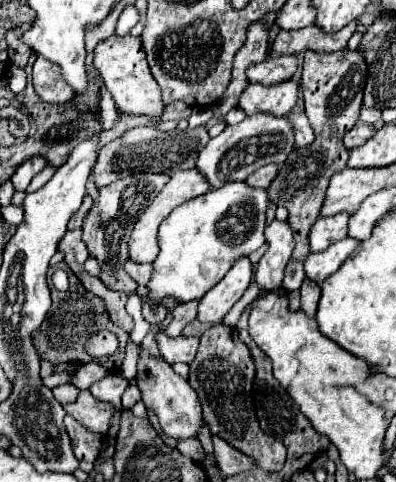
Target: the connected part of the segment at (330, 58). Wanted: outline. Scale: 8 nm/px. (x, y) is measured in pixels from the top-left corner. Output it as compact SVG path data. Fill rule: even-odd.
M337 50L337 52L305 52L301 86L305 96L305 112L317 134L313 146L305 150L293 150L287 162L281 164L281 170L273 184L269 186L269 200L277 206L289 210L289 224L295 230L295 250L291 260L303 262L309 254L309 230L321 214L329 178L335 172L341 172L347 166L349 152L343 146L343 136L359 120L359 110L363 106L363 88L367 82L367 64L363 52L357 50Z

